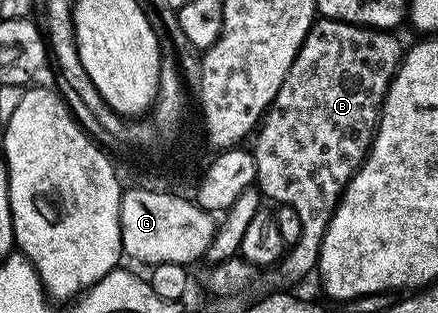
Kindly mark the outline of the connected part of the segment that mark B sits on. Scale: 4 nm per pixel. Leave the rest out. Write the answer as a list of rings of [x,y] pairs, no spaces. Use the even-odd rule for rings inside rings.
[[[315,19],[276,98],[266,109],[256,136],[262,140],[274,140],[274,172],[263,171],[256,187],[267,201],[275,200],[275,205],[296,210],[296,214],[300,214],[300,226],[304,230],[300,234],[300,242],[289,245],[282,259],[265,273],[267,289],[289,289],[289,284],[300,283],[309,272],[313,273],[317,269],[322,233],[328,230],[328,222],[342,200],[343,190],[358,172],[358,167],[366,161],[370,144],[378,131],[386,91],[402,64],[404,44],[402,48],[401,42],[394,35],[393,31],[366,28],[363,24]],[[317,224],[316,232],[306,230]]]

